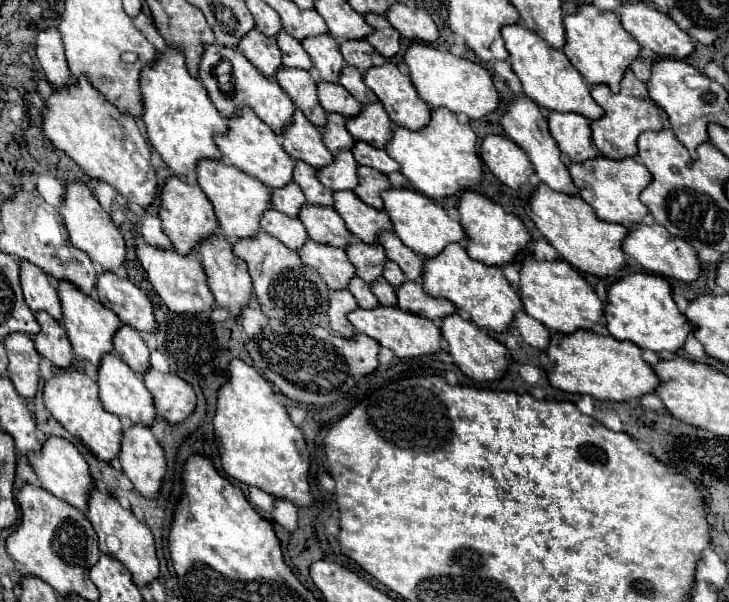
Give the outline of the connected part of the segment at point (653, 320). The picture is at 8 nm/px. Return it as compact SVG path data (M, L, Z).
M627 274L617 278L607 290L605 302L605 326L609 334L617 340L629 340L639 348L647 348L653 352L669 350L677 352L689 332L693 330L691 324L683 318L671 298L671 286L663 276L657 274Z

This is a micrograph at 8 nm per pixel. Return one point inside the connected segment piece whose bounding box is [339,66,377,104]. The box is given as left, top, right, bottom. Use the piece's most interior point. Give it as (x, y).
(351, 79)

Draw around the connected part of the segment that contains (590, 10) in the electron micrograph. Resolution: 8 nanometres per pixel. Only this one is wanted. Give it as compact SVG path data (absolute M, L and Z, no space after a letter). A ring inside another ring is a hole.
M581 4L573 14L563 18L565 24L565 46L563 54L581 72L581 76L593 84L609 84L611 90L619 90L623 72L639 54L639 42L621 26L619 16L609 10L597 10L593 4Z

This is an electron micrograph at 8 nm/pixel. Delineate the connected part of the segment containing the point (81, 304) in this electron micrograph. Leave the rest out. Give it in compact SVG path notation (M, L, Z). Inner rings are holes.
M57 280L57 294L59 294L59 300L61 300L61 308L63 308L63 328L73 344L73 352L75 352L75 358L83 358L83 360L91 360L95 366L99 366L99 360L105 352L111 352L113 350L113 344L111 344L111 338L113 334L117 332L117 328L121 326L119 318L109 310L105 308L97 298L93 298L91 294L85 294L81 292L75 284L71 286L69 280Z

